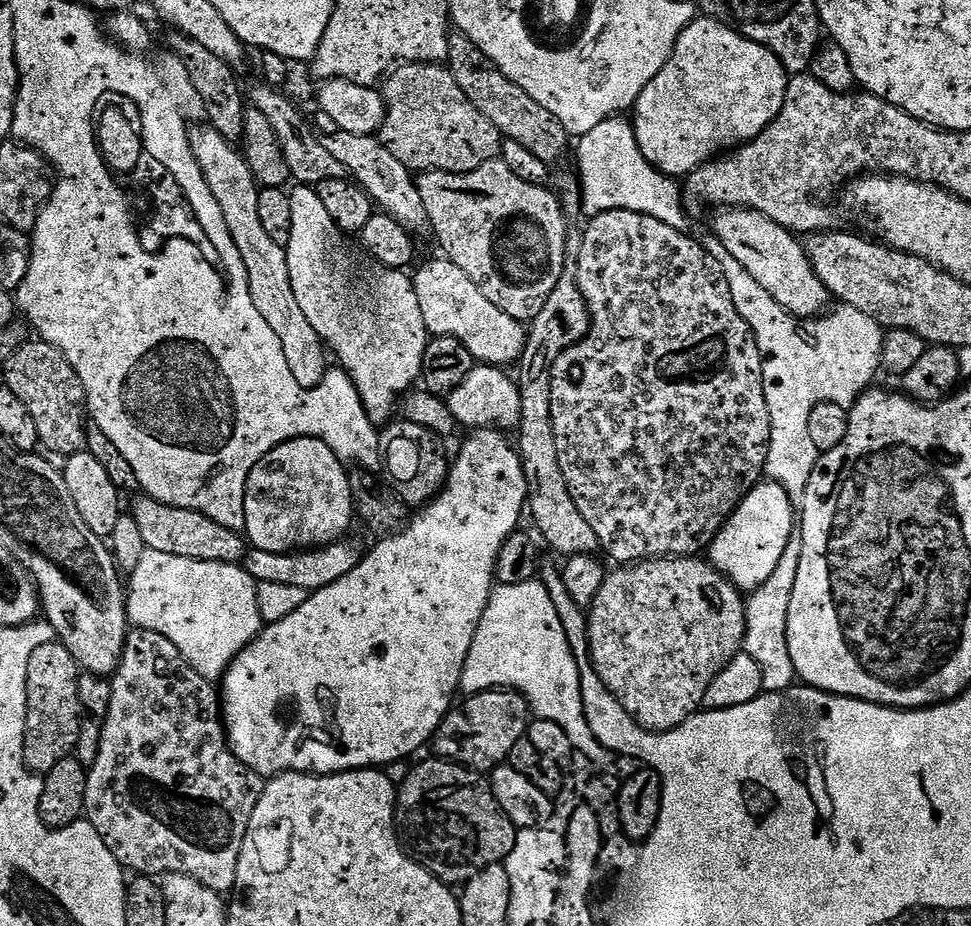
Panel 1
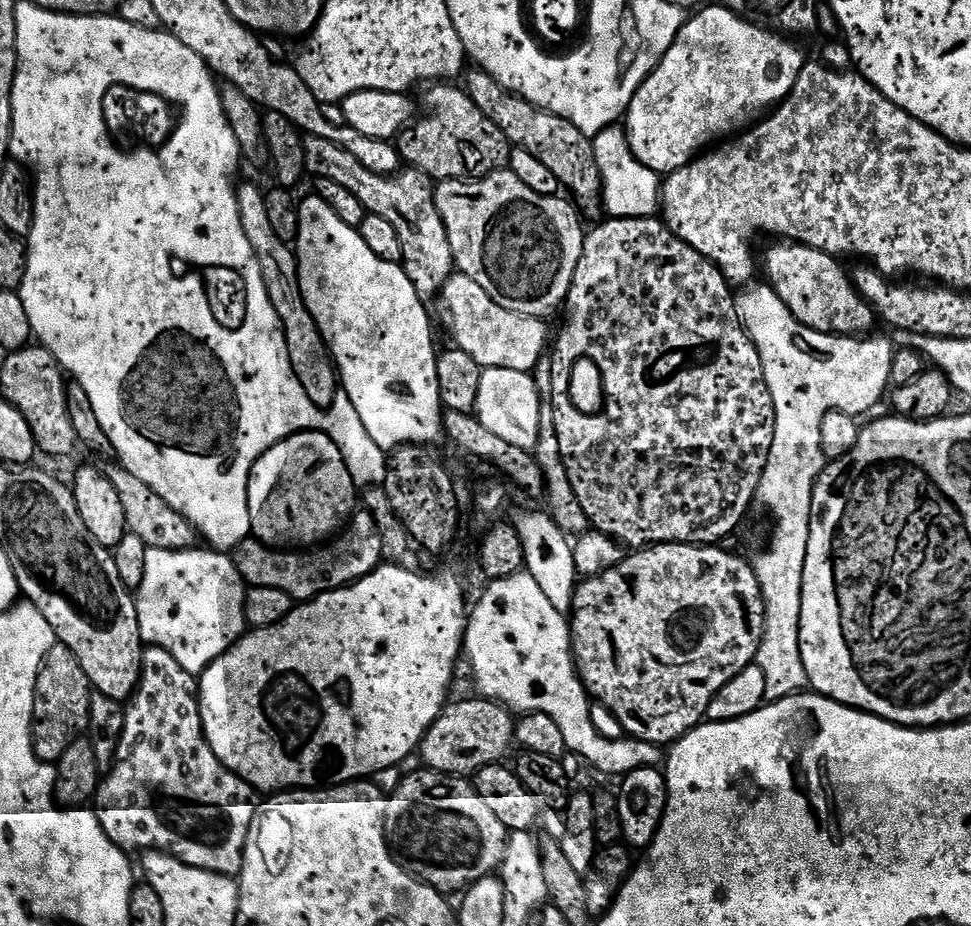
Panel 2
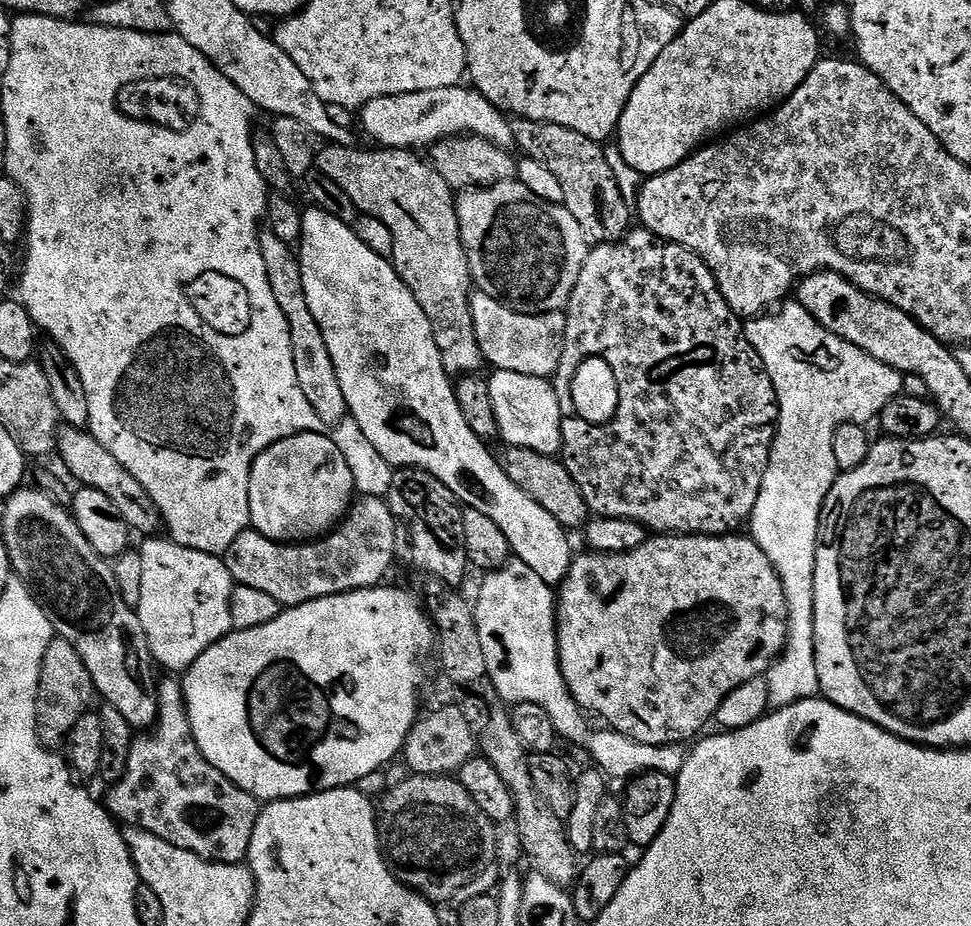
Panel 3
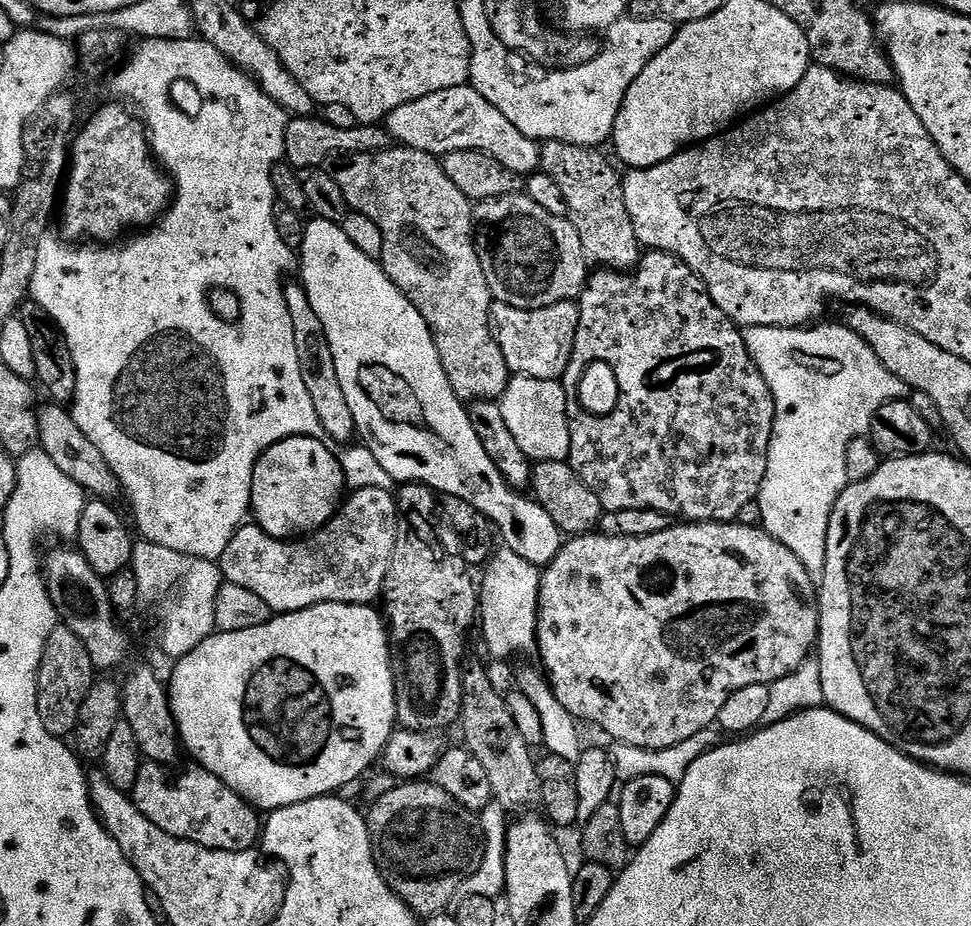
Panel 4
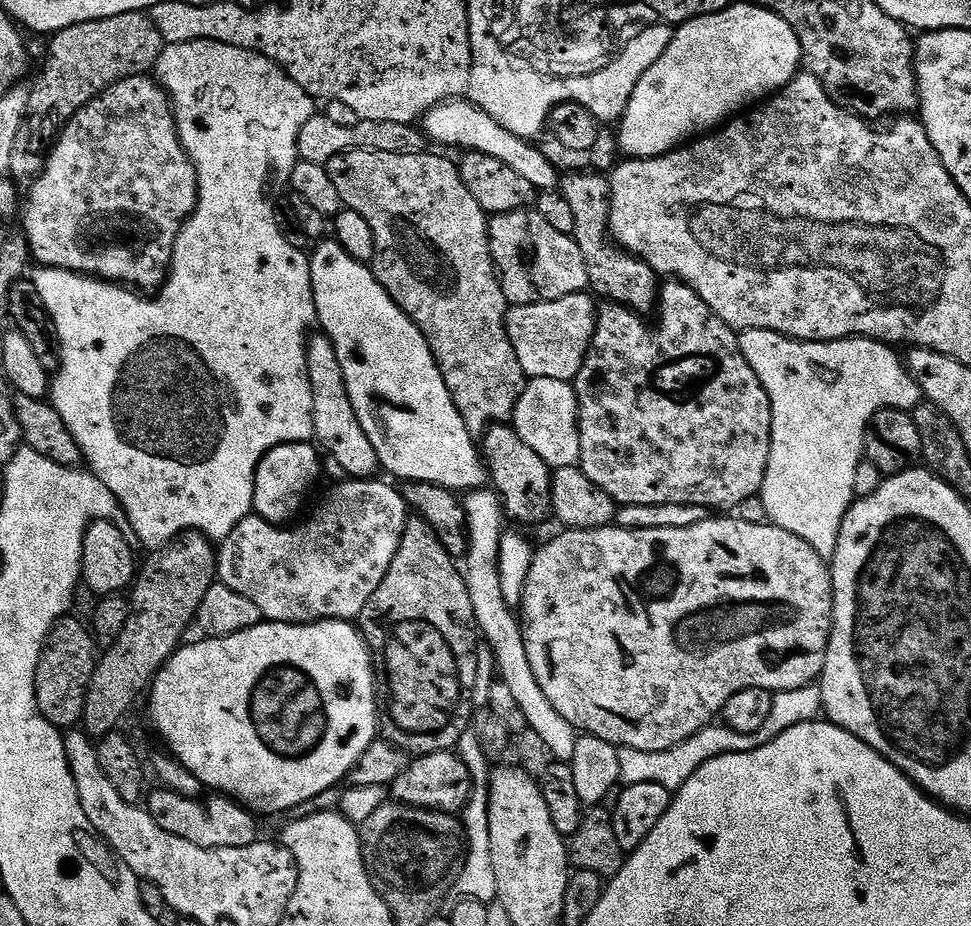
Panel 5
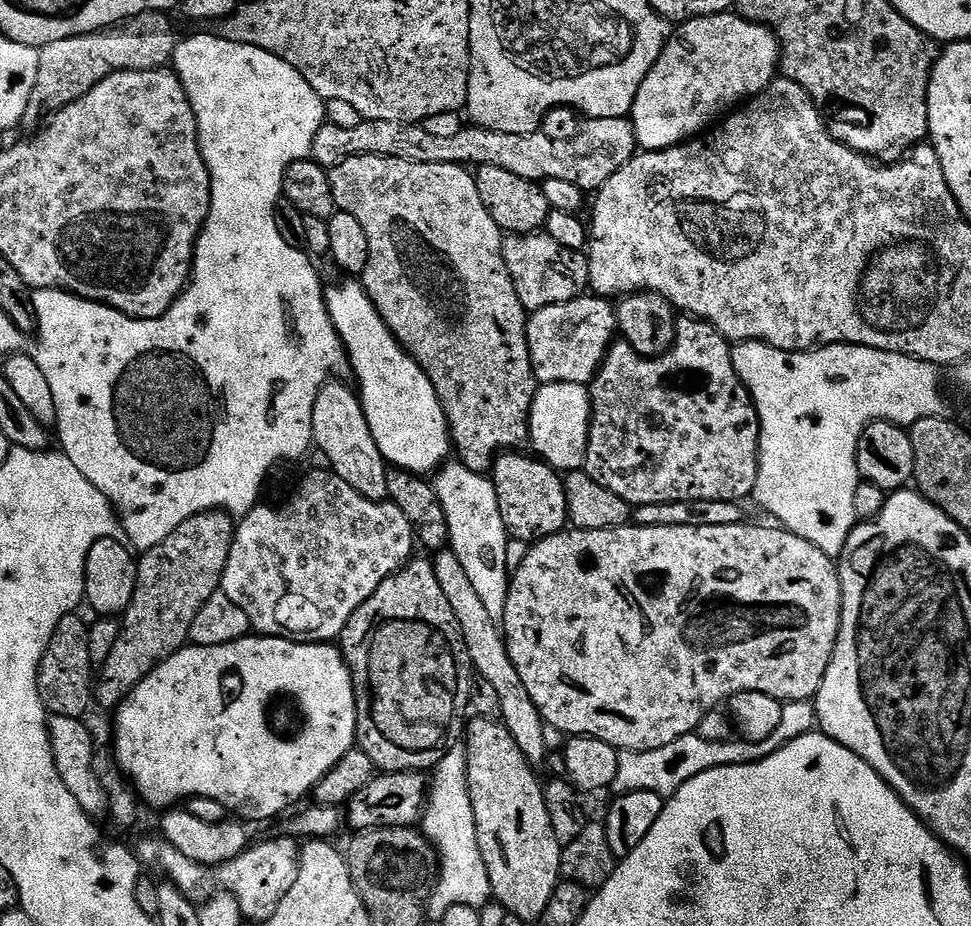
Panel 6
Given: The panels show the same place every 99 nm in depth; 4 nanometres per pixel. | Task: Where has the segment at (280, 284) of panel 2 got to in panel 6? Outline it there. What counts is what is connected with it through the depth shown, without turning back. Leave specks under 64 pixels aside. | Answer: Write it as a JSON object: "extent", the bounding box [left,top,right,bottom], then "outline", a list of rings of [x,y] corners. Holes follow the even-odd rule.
{"extent":[312,378,388,502],"outline":[[[333,378],[318,390],[318,398],[314,402],[312,415],[312,442],[315,447],[327,453],[332,463],[331,471],[336,473],[342,482],[350,482],[362,498],[370,498],[381,502],[388,500],[386,478],[388,468],[384,455],[374,442],[374,434],[370,434],[370,426],[366,422],[366,414],[360,405],[359,395],[352,392],[340,381]]]}

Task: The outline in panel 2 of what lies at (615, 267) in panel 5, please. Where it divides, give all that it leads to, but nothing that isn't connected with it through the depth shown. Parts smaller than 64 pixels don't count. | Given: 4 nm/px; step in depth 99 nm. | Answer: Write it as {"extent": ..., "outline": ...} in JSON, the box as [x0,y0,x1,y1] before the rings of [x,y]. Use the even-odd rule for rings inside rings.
{"extent":[466,70,604,209],"outline":[[[479,70],[469,71],[466,91],[468,96],[506,134],[509,144],[530,150],[538,162],[542,162],[558,178],[561,189],[571,196],[581,209],[600,208],[604,194],[603,176],[599,172],[594,154],[593,137],[582,134],[578,126],[566,122],[566,118],[558,118],[541,108],[535,108],[513,92],[507,92],[499,82],[490,78],[490,74]],[[584,207],[584,208],[583,208]]]}

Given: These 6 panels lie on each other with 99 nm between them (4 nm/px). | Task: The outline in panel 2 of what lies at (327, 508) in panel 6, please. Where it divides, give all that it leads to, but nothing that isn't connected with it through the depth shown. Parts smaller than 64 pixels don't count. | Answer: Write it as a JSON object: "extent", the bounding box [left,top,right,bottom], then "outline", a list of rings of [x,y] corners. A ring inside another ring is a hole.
{"extent":[234,511,384,602],"outline":[[[357,511],[342,534],[335,537],[334,543],[336,545],[333,548],[316,546],[311,550],[281,550],[270,548],[261,540],[249,538],[234,549],[234,561],[245,585],[286,590],[293,601],[307,602],[324,592],[333,592],[336,588],[344,588],[363,576],[369,576],[384,560],[378,522],[366,511]]]}

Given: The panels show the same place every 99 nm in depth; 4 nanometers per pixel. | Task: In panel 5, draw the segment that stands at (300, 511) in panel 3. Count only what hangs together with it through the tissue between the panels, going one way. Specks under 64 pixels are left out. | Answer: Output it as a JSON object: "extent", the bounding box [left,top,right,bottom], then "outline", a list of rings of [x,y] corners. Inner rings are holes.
{"extent":[252,443,322,525],"outline":[[[315,443],[278,445],[264,455],[256,471],[252,499],[255,515],[271,524],[291,525],[297,519],[295,516],[303,510],[308,500],[308,491],[321,476],[322,456]]]}

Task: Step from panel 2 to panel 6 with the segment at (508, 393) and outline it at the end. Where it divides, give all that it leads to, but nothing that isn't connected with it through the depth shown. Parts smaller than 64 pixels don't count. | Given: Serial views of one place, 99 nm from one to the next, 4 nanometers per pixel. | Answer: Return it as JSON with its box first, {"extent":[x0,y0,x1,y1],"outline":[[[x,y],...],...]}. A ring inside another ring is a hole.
{"extent":[528,382,592,474],"outline":[[[558,382],[540,384],[537,387],[528,419],[528,434],[531,451],[545,464],[561,474],[581,471],[588,449],[591,425],[592,398],[585,385]]]}

